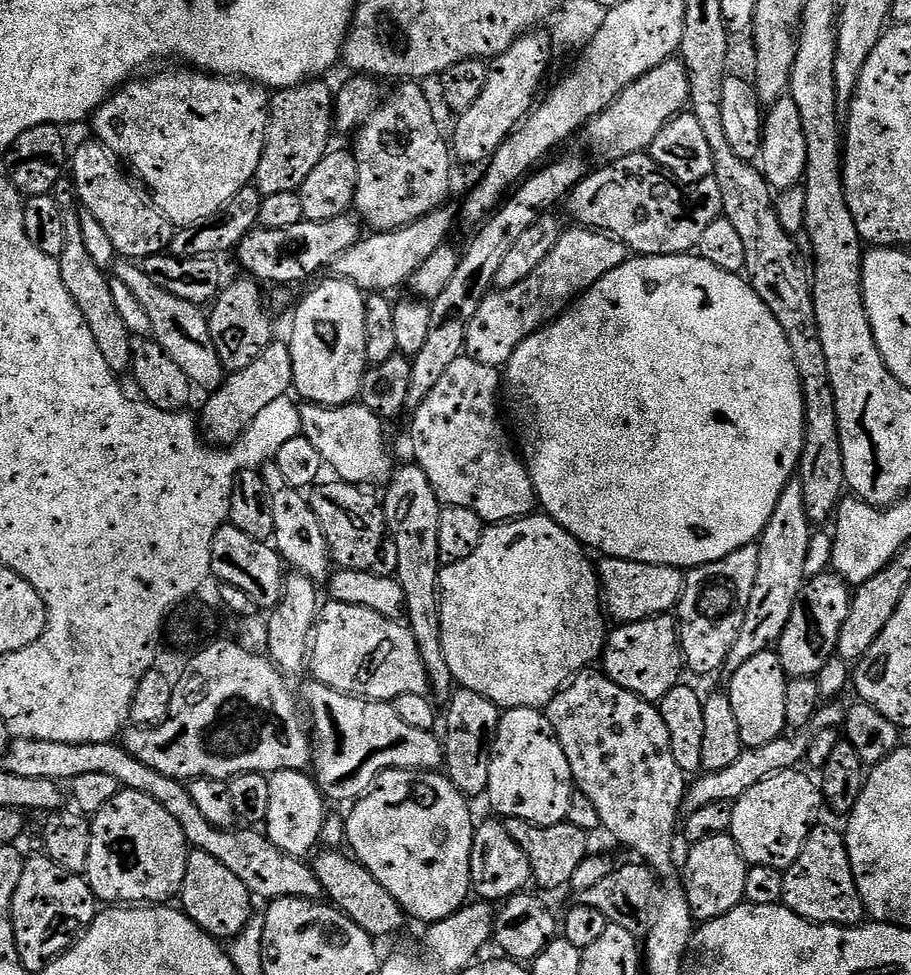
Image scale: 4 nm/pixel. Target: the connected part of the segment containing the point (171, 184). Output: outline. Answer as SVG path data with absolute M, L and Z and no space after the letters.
M199 70L187 71L168 72L165 76L152 76L149 80L133 79L123 88L113 92L94 113L94 121L96 120L95 139L99 140L113 156L121 161L128 160L127 167L129 169L132 167L148 183L149 189L147 188L147 191L150 193L152 203L159 208L163 216L173 226L183 226L210 218L212 214L217 214L218 210L222 210L240 190L255 181L258 162L262 158L262 150L264 149L264 136L268 132L268 117L270 115L270 96L261 85L243 78L213 76Z

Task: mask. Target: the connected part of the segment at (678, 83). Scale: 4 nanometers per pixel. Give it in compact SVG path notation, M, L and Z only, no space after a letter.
M679 59L662 62L642 78L638 78L611 103L602 114L589 120L582 130L587 144L607 161L635 156L651 149L654 138L674 116L689 107L688 70Z

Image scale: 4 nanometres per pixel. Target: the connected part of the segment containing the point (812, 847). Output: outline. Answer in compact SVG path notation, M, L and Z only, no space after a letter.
M817 826L812 829L802 846L802 854L798 854L796 861L784 872L782 894L785 908L816 924L856 926L866 916L864 903L854 882L844 837L832 828Z

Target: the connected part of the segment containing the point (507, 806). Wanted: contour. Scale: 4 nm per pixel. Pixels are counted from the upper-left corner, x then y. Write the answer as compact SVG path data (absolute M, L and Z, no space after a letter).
M510 708L507 709L500 717L500 725L496 728L496 734L492 737L492 753L490 754L490 782L488 783L488 791L486 800L492 803L492 808L497 817L511 818L514 820L525 820L528 824L534 824L538 828L546 826L554 826L555 824L565 823L569 819L568 816L572 812L572 792L574 796L574 781L572 771L570 770L570 762L566 762L566 754L562 750L562 746L556 737L554 726L550 726L547 715L538 708Z

